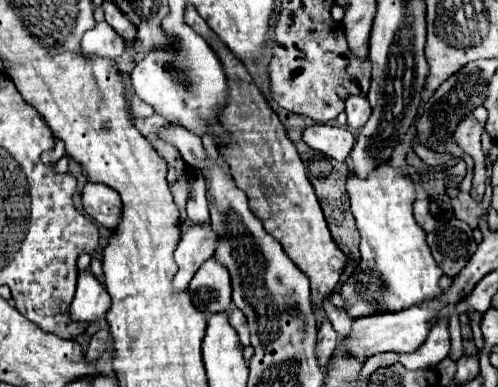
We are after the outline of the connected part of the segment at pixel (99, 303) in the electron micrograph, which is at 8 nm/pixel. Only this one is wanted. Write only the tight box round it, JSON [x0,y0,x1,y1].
[71,271,111,321]

